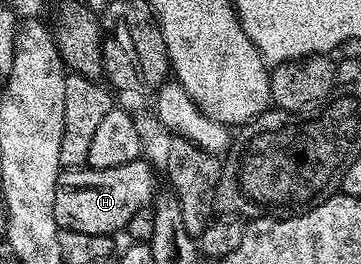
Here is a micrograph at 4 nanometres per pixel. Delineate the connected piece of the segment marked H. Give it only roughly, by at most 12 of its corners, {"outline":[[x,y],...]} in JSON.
{"outline":[[140,158],[60,171],[60,229],[111,236],[152,203]]}

